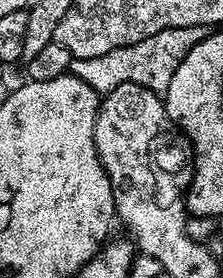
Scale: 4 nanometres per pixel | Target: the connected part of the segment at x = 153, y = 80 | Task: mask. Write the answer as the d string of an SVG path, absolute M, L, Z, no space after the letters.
M204 27L163 29L151 37L143 37L143 41L135 41L135 45L120 47L103 57L74 59L71 71L83 81L87 81L87 85L96 87L105 93L124 83L143 85L147 89L163 93L171 85L171 77L175 77L175 69L179 69L183 57L187 57L190 49L199 40L204 39L206 34Z

